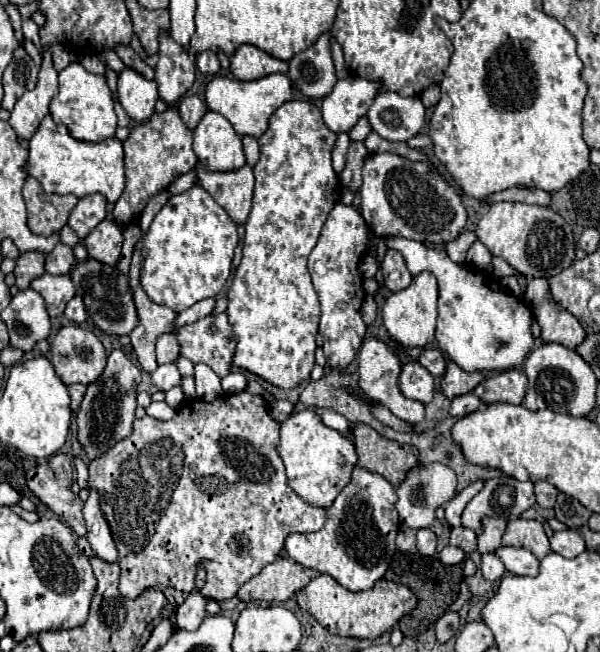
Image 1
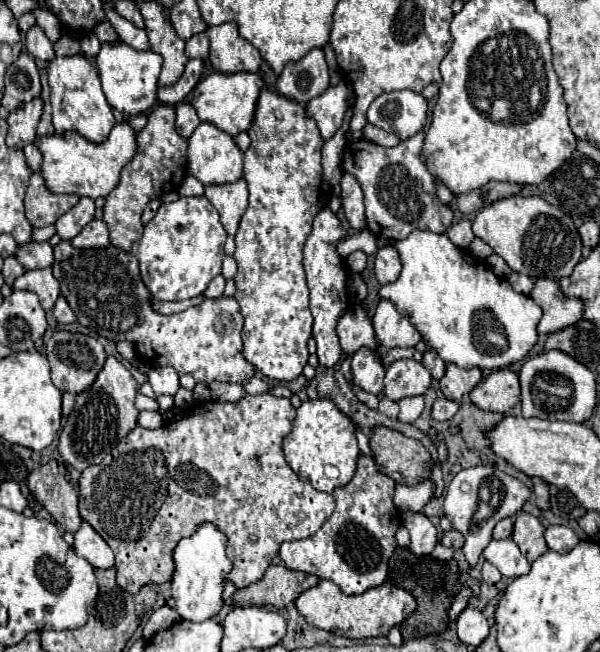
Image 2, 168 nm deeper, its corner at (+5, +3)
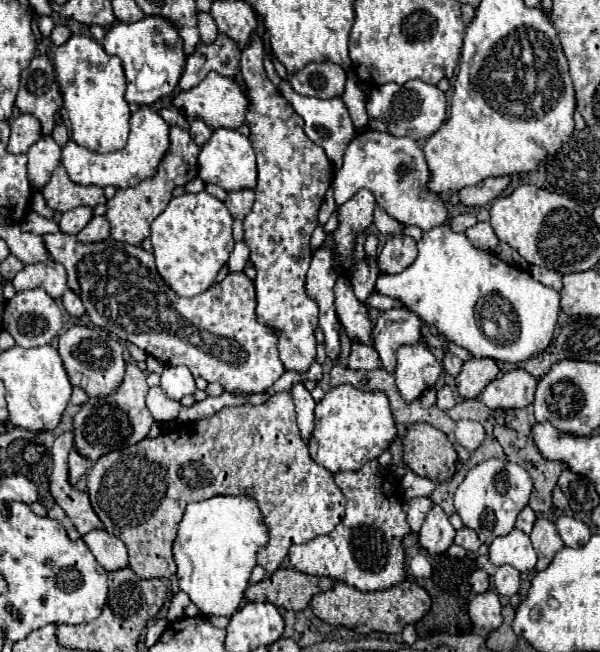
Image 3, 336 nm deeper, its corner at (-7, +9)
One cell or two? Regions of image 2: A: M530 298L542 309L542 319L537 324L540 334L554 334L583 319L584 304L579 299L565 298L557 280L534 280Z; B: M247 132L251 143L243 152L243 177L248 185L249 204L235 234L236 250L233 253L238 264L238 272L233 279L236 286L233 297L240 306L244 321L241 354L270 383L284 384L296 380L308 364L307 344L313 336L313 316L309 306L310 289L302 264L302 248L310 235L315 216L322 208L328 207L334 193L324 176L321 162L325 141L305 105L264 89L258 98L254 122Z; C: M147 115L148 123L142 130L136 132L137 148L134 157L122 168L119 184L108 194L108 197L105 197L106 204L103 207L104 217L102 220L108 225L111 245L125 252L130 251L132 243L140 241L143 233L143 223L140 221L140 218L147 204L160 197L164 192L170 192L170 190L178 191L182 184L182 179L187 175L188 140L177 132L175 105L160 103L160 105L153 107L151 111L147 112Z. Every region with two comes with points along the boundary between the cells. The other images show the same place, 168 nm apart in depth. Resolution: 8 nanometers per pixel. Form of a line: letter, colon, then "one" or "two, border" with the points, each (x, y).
A: one
B: one
C: one

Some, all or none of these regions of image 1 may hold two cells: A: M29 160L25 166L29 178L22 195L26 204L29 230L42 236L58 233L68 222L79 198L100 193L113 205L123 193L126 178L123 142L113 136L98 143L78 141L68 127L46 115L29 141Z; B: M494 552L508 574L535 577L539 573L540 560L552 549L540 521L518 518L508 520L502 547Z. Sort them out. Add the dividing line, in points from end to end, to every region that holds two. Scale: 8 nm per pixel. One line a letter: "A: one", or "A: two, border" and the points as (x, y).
A: two, border (30, 176), (47, 193), (71, 193), (78, 198)
B: two, border (502, 546), (509, 544), (511, 546), (528, 548), (540, 559)

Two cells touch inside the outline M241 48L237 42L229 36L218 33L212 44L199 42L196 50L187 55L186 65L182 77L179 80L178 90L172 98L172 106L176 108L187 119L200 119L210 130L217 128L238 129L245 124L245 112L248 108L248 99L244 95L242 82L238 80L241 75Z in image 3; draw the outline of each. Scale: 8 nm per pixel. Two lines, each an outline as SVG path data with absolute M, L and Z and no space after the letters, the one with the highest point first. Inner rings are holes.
M218 33L212 44L199 42L196 50L187 55L186 65L179 80L178 89L192 90L210 71L226 78L238 79L241 75L241 48L229 36Z
M210 71L208 76L192 90L178 89L172 98L172 106L187 119L200 119L210 130L217 128L238 129L245 124L245 112L248 99L244 95L242 82L238 79L226 78L218 72Z

